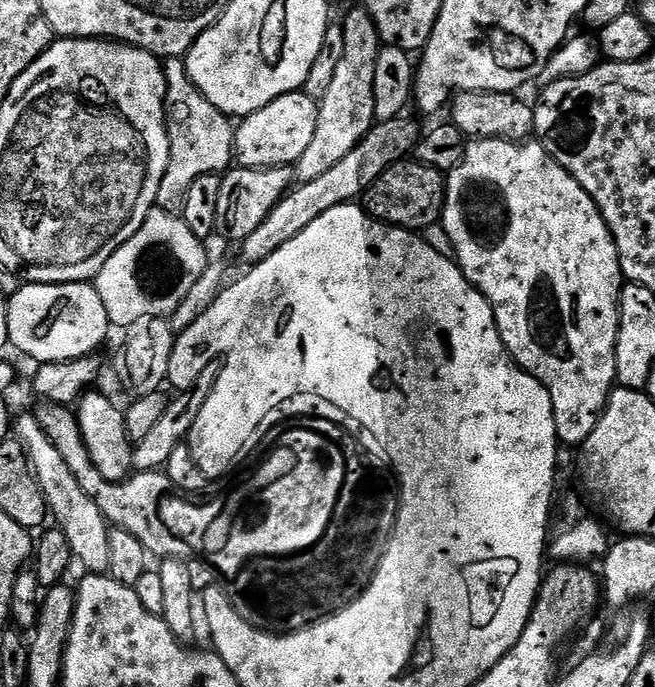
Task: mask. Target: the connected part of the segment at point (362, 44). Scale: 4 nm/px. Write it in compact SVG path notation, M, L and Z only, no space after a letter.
M359 6L353 8L353 12L348 12L342 17L344 25L342 59L338 62L338 70L326 94L318 101L318 126L314 126L314 142L310 142L310 147L303 152L302 158L298 158L294 166L295 179L302 184L314 182L314 178L327 174L341 158L346 158L346 154L354 150L354 146L358 146L358 142L362 142L362 138L370 131L373 124L377 123L374 114L374 66L378 62L378 54L382 47L380 35L370 14Z

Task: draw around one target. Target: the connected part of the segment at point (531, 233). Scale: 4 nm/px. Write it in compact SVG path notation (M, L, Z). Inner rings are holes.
M473 139L464 149L462 162L447 173L444 181L444 209L440 211L439 223L443 224L446 234L450 234L450 242L454 246L457 264L464 272L464 277L476 287L490 302L494 322L498 326L498 334L504 343L508 355L516 361L516 365L528 372L550 394L550 402L554 406L554 422L556 438L561 445L576 444L582 446L590 434L594 434L594 426L598 426L600 416L608 405L608 397L616 384L616 339L620 325L620 290L622 273L620 259L614 238L598 210L598 206L578 186L578 182L556 161L539 142L517 142L515 140L478 140Z

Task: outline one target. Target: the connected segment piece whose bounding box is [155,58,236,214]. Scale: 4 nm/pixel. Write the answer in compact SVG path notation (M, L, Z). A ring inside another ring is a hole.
M168 58L163 65L168 87L164 99L164 123L168 126L170 162L162 178L162 186L158 186L155 207L161 212L176 214L183 209L186 194L198 178L229 171L234 160L236 133L230 117L192 85L183 59Z

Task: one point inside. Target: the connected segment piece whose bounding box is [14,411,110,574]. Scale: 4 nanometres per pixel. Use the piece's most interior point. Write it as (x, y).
(77, 516)

